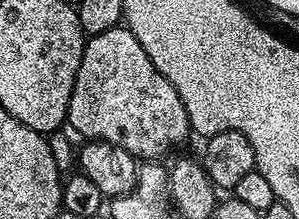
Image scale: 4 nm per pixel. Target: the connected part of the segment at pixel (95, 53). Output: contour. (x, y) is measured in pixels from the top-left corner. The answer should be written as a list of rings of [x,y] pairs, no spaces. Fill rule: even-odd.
[[[120,25],[90,36],[83,44],[81,65],[69,97],[67,123],[84,140],[104,139],[135,156],[136,160],[162,160],[192,134],[191,122],[177,97],[177,89],[149,61],[141,41]]]

